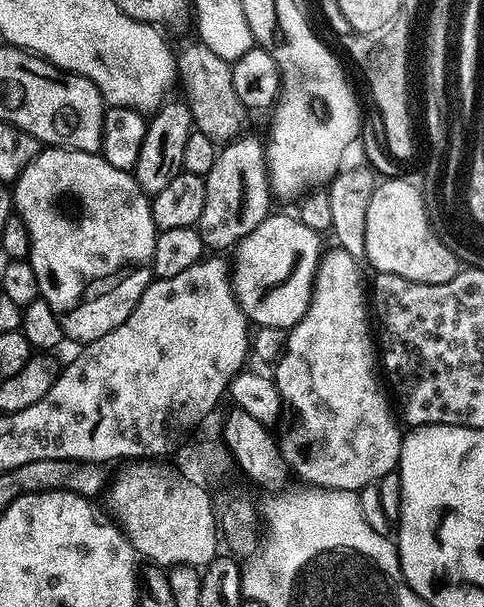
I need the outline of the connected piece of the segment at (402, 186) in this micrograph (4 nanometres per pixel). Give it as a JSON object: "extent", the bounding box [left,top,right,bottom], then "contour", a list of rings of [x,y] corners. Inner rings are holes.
{"extent":[365,177,462,283],"contour":[[[388,177],[375,188],[366,209],[365,253],[377,272],[394,273],[415,283],[445,283],[455,277],[462,264],[433,230],[424,192],[401,177]]]}

